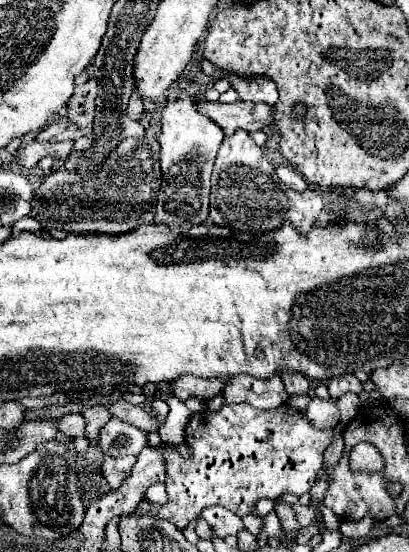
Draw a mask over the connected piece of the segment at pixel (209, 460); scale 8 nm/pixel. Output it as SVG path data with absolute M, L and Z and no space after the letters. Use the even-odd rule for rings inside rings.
M227 404L217 412L203 410L191 416L185 430L185 442L193 448L193 456L183 458L175 446L165 448L169 500L165 504L143 500L133 514L153 514L183 530L211 504L222 504L242 517L255 514L255 504L261 498L277 498L281 494L299 496L305 492L311 496L311 508L319 510L331 484L331 464L337 464L343 452L343 436L337 434L337 438L331 440L333 430L315 430L303 412L289 404L281 404L275 410L259 410L249 404ZM321 466L325 468L325 474L317 478Z

